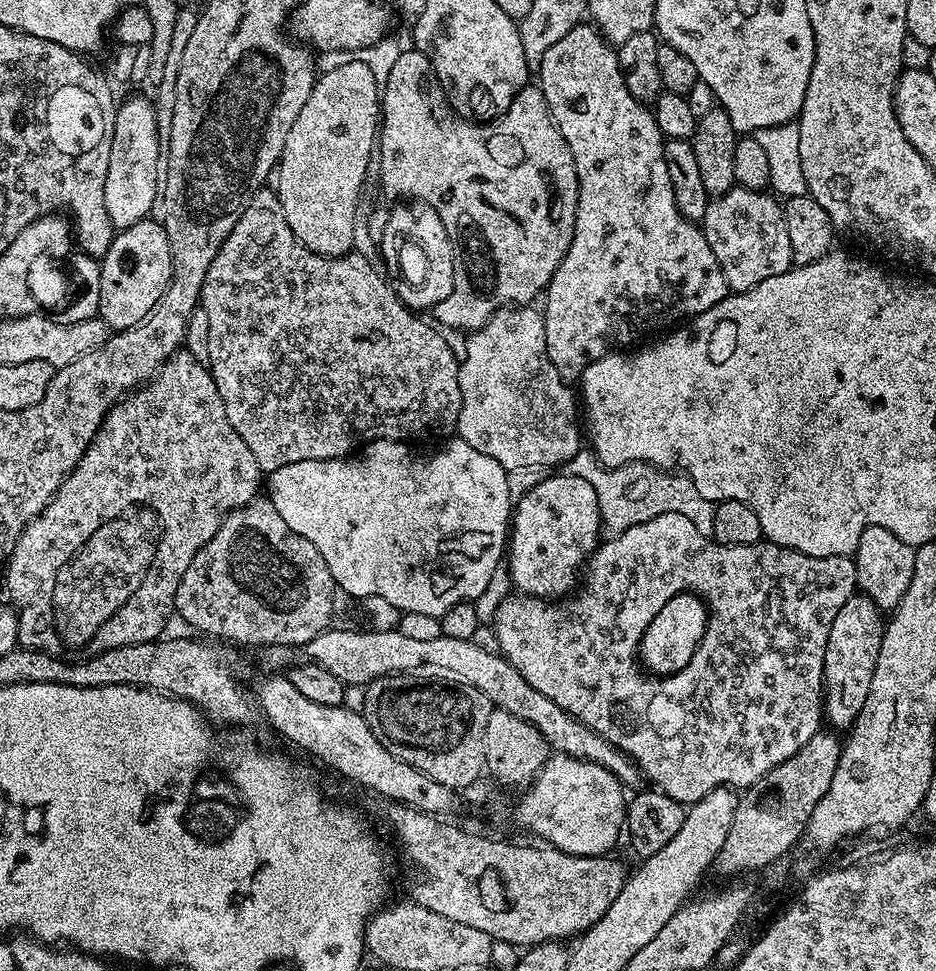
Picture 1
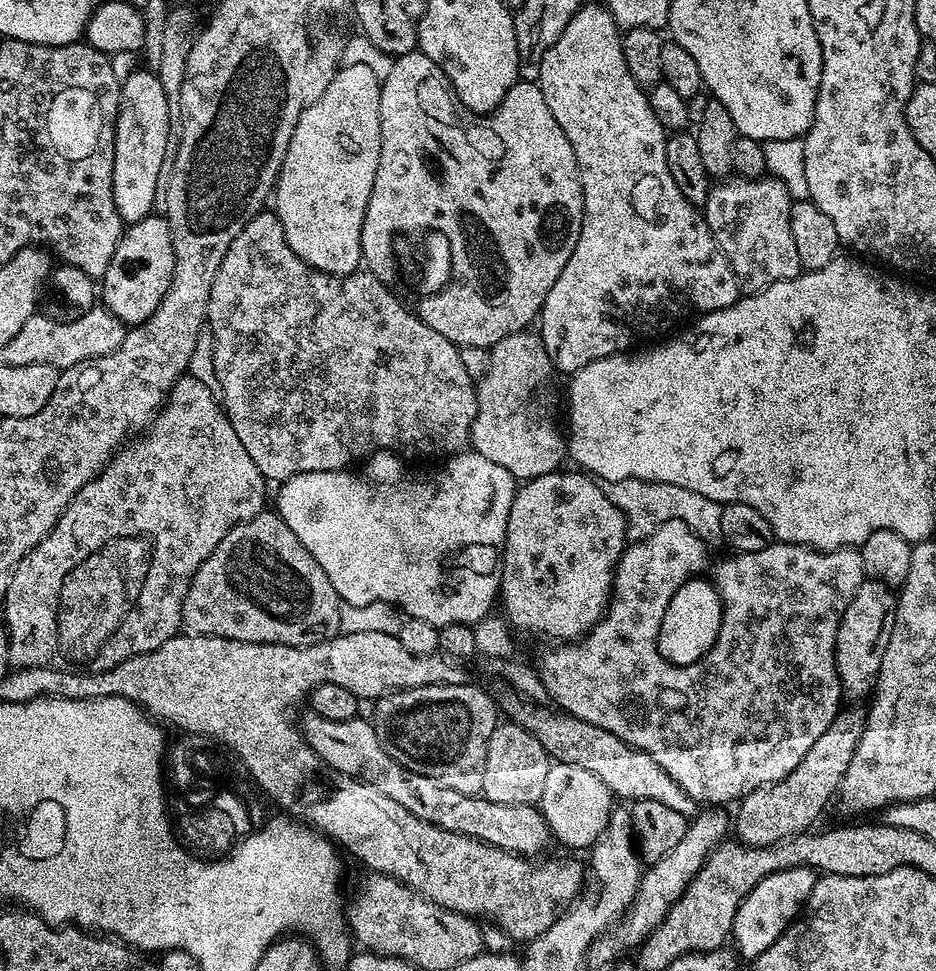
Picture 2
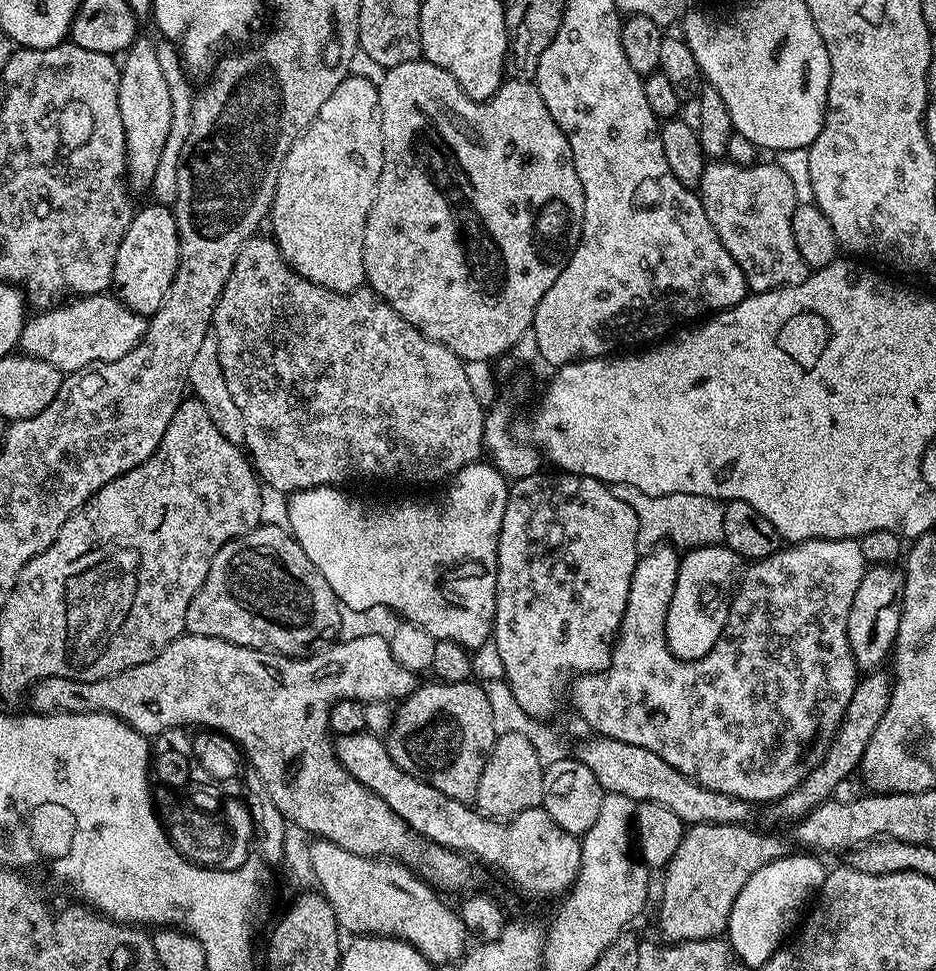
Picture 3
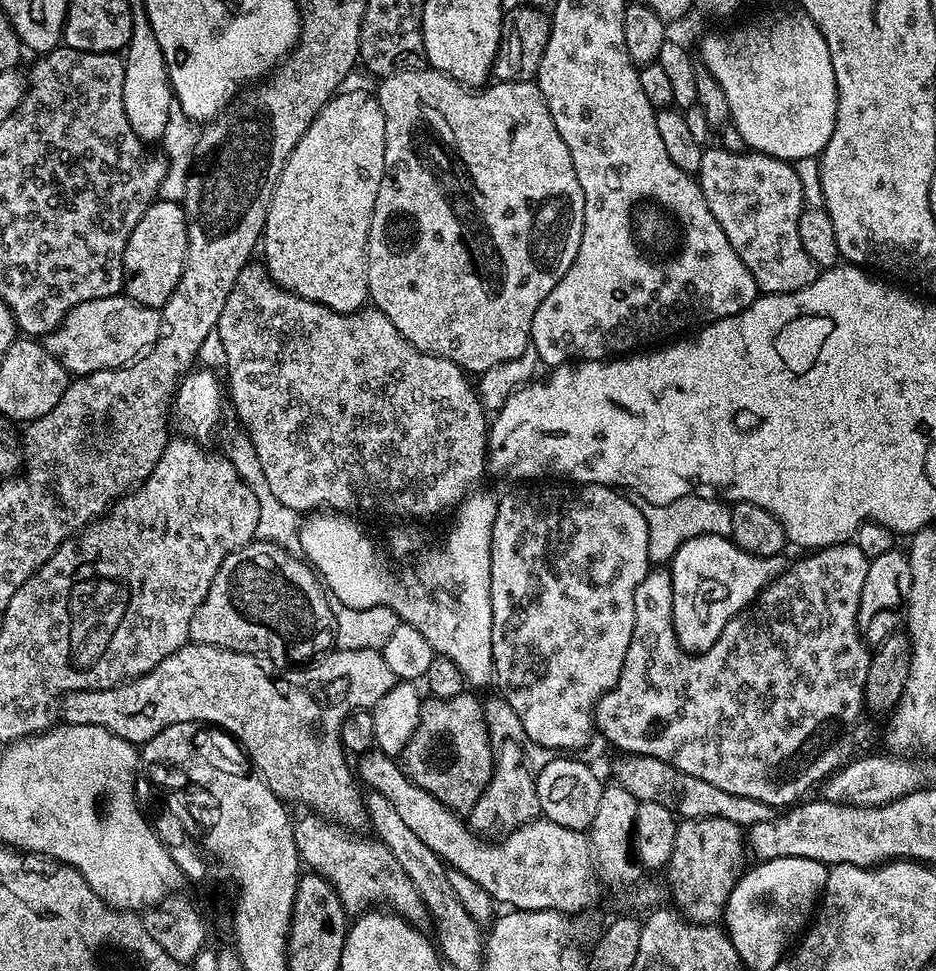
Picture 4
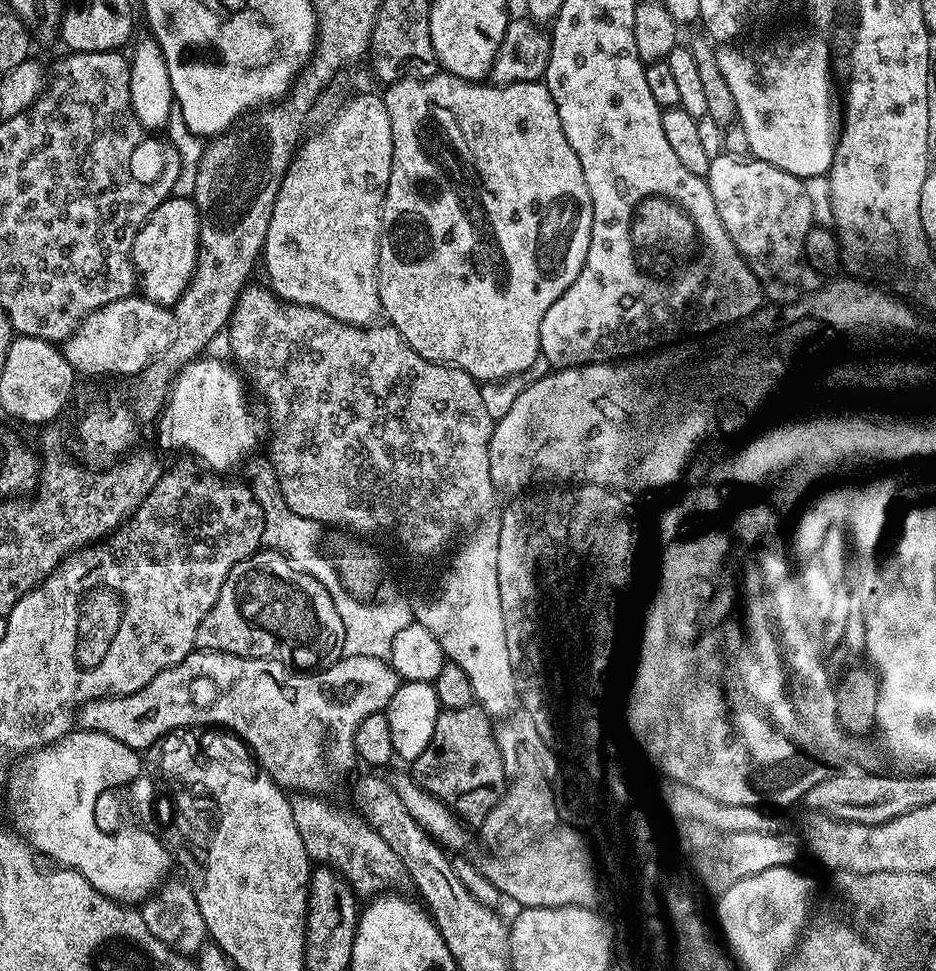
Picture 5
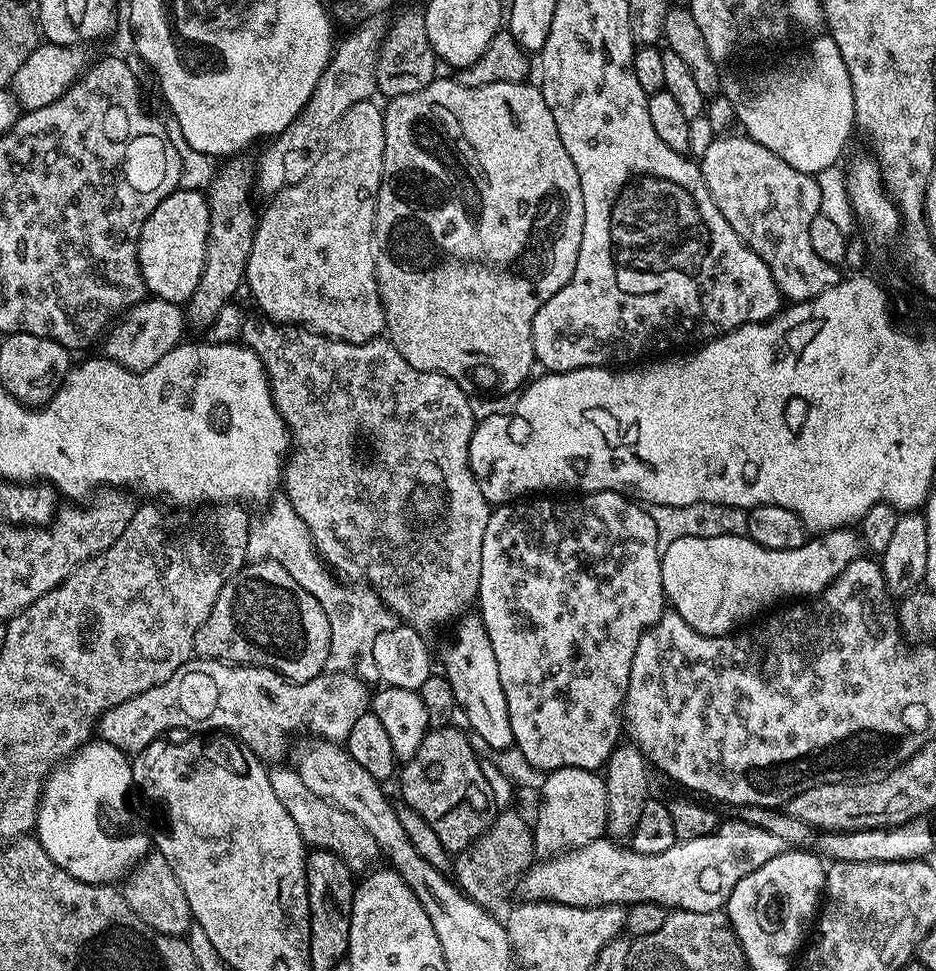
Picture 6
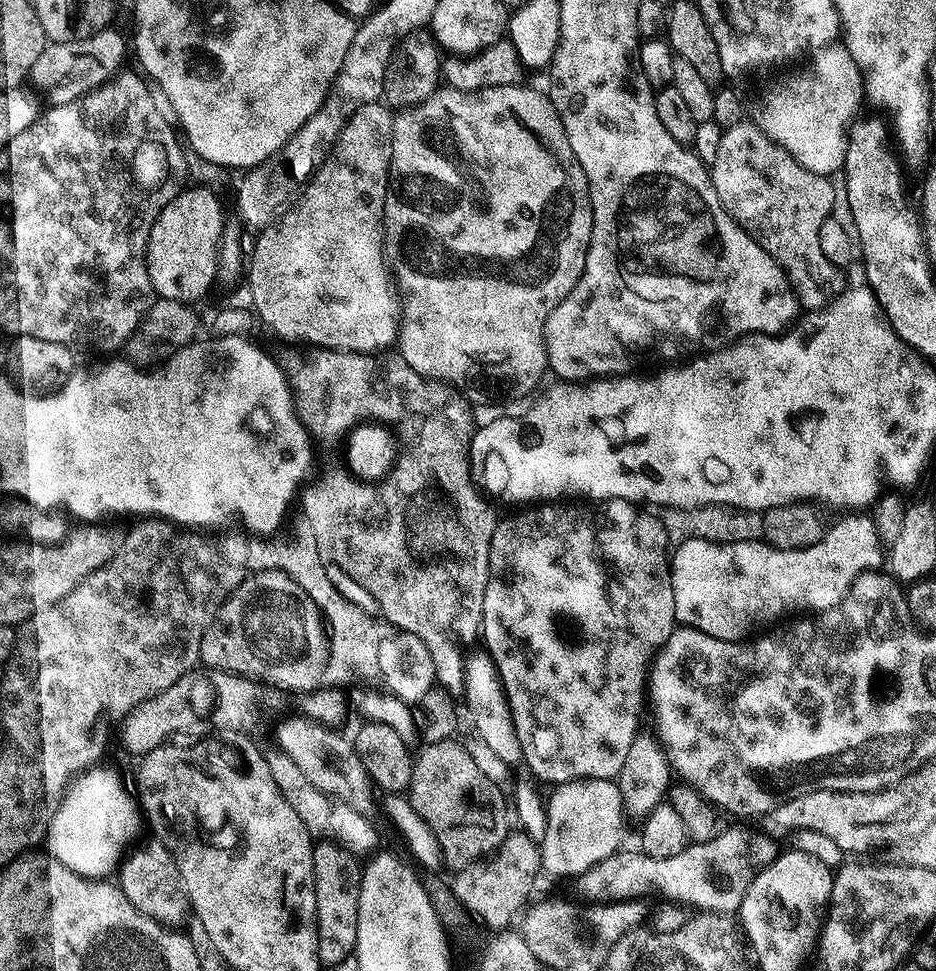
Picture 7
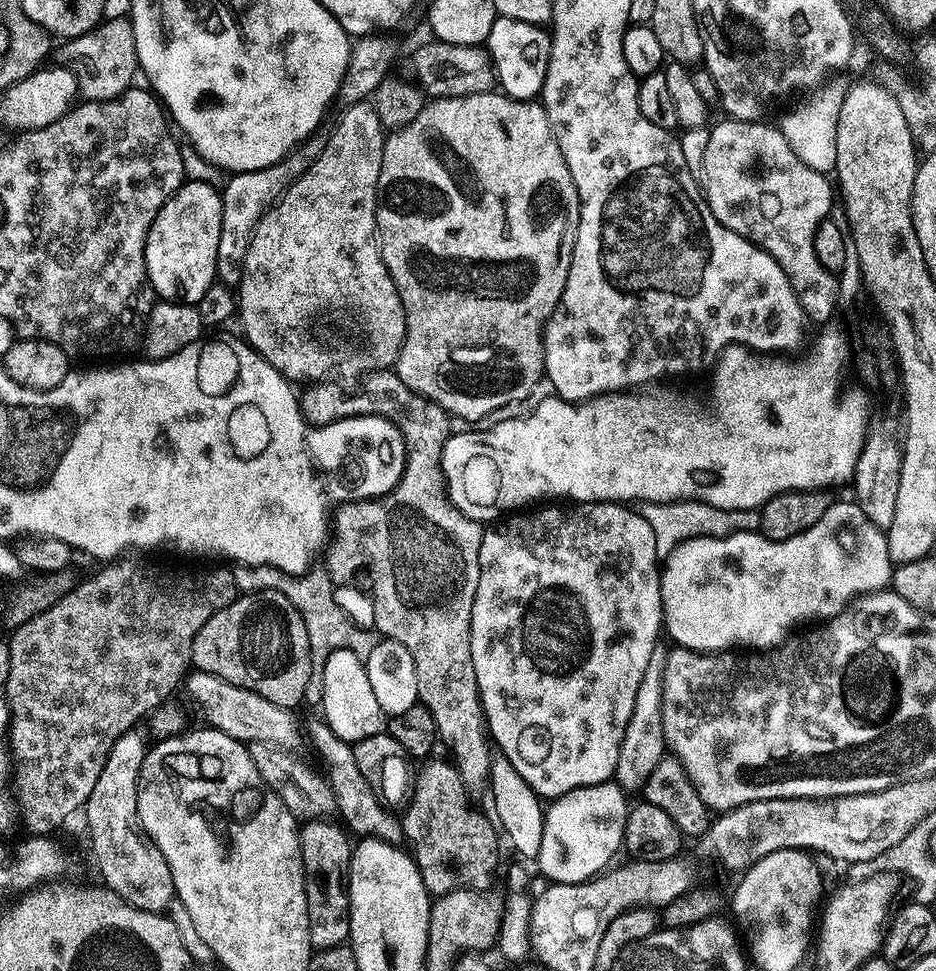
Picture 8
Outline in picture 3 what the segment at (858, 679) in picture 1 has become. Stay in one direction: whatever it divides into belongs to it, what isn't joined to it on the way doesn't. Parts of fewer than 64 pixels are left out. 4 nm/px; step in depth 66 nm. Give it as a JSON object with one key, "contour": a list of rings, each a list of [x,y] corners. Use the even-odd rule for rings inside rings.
{"contour":[[[891,564],[869,567],[856,591],[854,603],[848,615],[848,641],[850,650],[860,670],[876,670],[889,659],[896,647],[898,622],[904,605],[904,572]]]}

